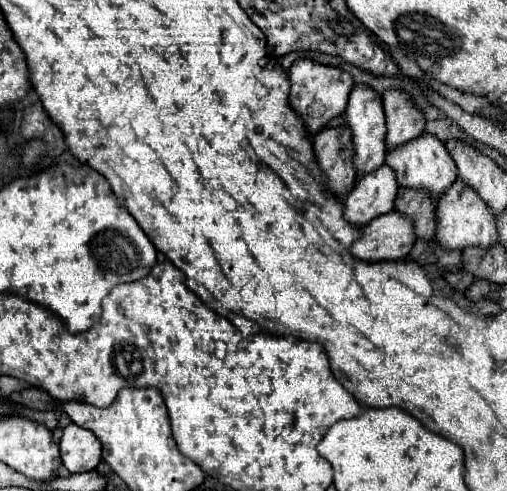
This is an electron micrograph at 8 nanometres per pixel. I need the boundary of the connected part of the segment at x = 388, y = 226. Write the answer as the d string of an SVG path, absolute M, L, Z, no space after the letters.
M397 212L375 218L361 228L361 236L349 246L349 254L363 262L405 258L415 242L413 226Z

